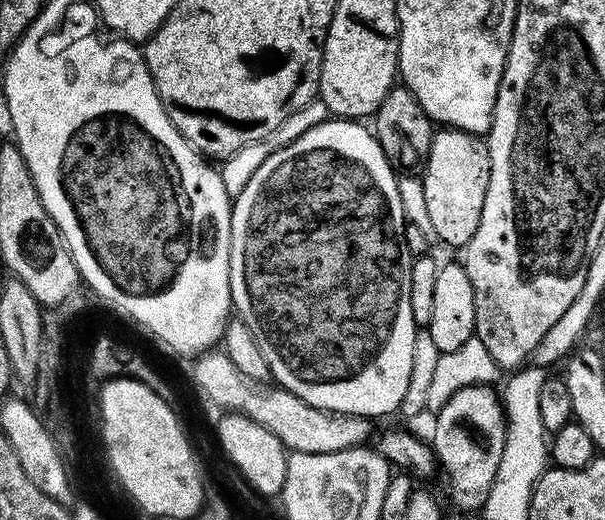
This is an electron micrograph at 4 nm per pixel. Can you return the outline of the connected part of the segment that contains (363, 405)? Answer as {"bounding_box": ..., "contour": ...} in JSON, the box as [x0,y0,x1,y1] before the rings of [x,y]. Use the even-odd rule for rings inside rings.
{"bounding_box":[230,118,416,418],"contour":[[[328,118],[320,126],[314,126],[312,130],[300,134],[300,138],[296,138],[296,142],[292,142],[288,146],[276,150],[276,154],[264,158],[264,163],[260,166],[260,170],[256,170],[256,174],[252,174],[252,178],[248,178],[248,186],[244,186],[244,190],[240,190],[240,194],[233,197],[230,209],[232,214],[232,226],[230,227],[230,303],[237,319],[243,320],[248,326],[248,330],[252,330],[252,338],[256,338],[256,346],[260,350],[260,354],[264,354],[264,358],[268,362],[271,377],[281,387],[287,388],[304,402],[308,402],[317,408],[323,408],[326,412],[343,412],[344,414],[375,418],[374,416],[386,416],[389,412],[397,413],[399,411],[405,390],[408,389],[409,376],[412,374],[413,340],[416,331],[416,325],[412,318],[412,266],[414,265],[415,257],[411,256],[405,242],[407,219],[404,206],[401,205],[400,190],[398,189],[399,177],[396,175],[396,169],[388,162],[388,158],[373,131],[367,125],[365,128],[362,124],[365,123],[355,122],[350,118]]]}

